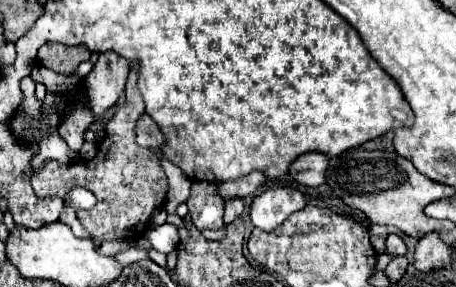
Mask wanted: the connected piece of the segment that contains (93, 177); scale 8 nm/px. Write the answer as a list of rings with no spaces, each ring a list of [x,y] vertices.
[[[136,64],[126,82],[126,102],[106,124],[106,136],[98,144],[98,154],[92,160],[74,160],[62,164],[56,160],[46,162],[44,168],[32,174],[32,188],[36,196],[64,196],[70,188],[82,186],[96,196],[96,206],[78,210],[80,224],[94,236],[94,240],[134,240],[148,230],[150,216],[166,202],[168,180],[162,170],[160,158],[150,148],[136,144],[136,122],[144,114],[144,102],[136,88]]]

